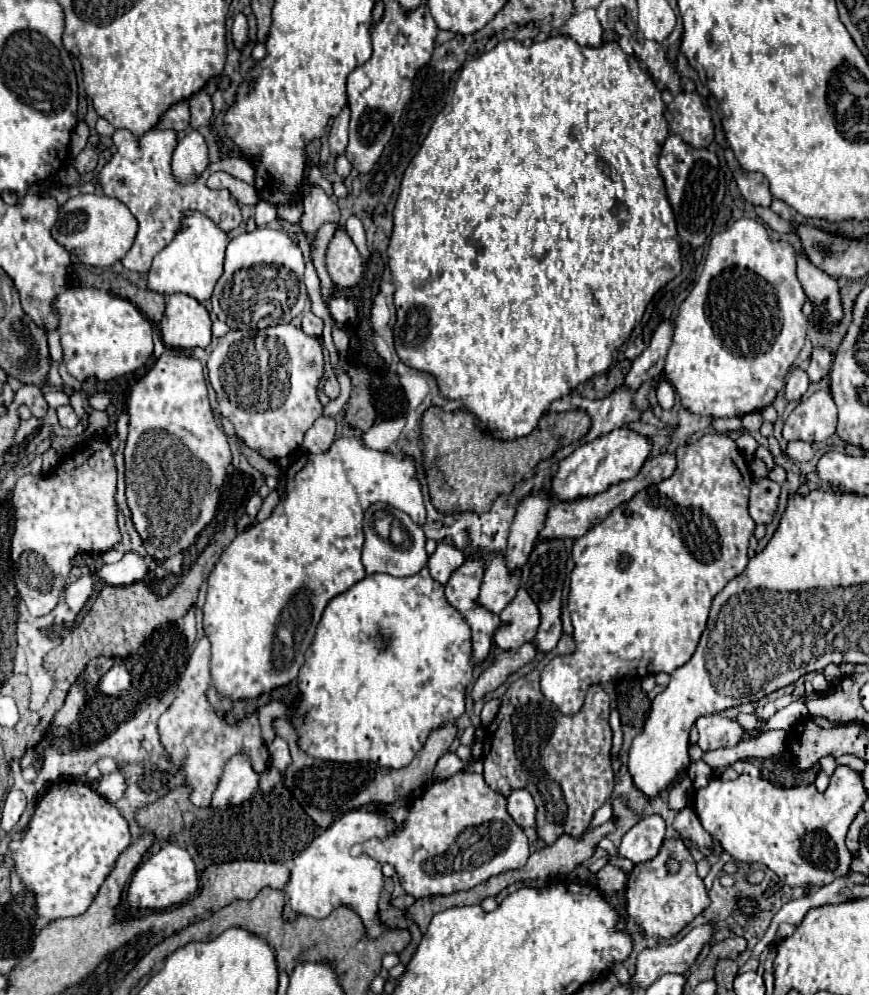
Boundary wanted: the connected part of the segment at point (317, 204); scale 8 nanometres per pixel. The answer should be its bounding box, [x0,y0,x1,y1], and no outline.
[301,185,339,241]

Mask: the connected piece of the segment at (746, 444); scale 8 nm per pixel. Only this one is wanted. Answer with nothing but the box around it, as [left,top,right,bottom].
[735,433,757,461]

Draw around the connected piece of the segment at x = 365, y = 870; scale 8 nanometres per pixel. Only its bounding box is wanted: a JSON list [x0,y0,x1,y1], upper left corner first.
[283,809,393,939]

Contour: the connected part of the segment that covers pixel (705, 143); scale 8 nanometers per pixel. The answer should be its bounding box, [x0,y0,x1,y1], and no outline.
[665,93,713,147]

